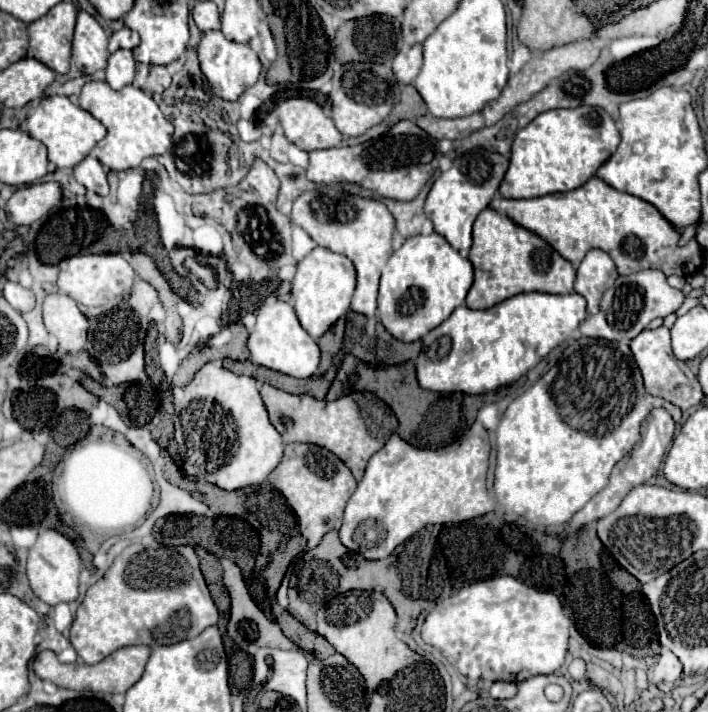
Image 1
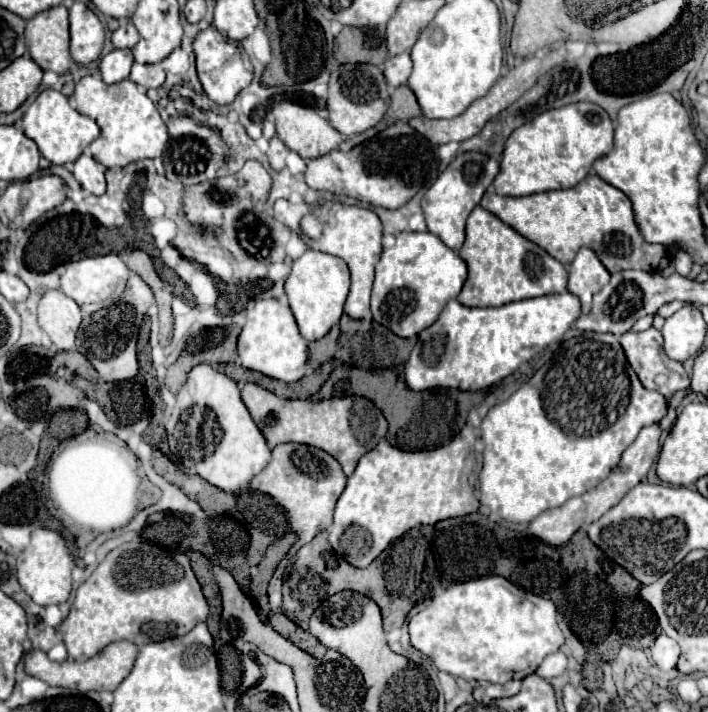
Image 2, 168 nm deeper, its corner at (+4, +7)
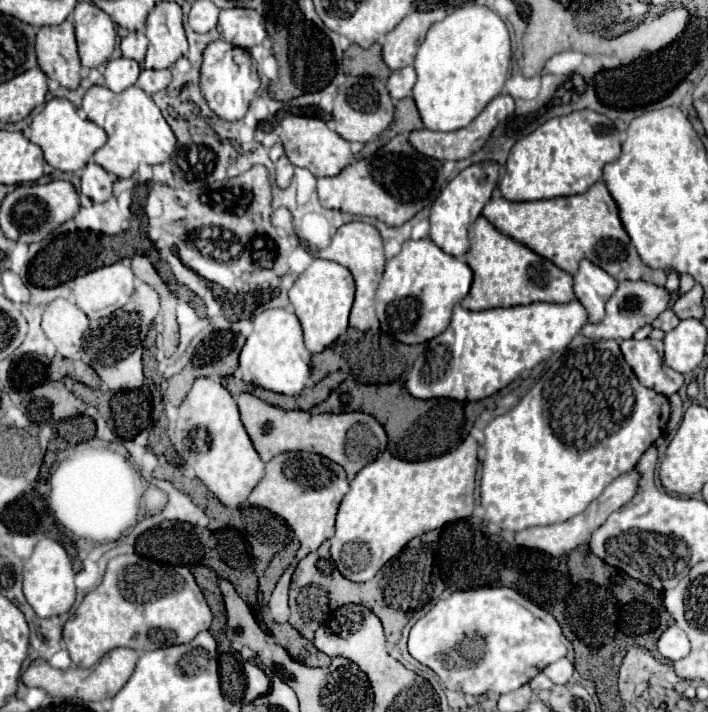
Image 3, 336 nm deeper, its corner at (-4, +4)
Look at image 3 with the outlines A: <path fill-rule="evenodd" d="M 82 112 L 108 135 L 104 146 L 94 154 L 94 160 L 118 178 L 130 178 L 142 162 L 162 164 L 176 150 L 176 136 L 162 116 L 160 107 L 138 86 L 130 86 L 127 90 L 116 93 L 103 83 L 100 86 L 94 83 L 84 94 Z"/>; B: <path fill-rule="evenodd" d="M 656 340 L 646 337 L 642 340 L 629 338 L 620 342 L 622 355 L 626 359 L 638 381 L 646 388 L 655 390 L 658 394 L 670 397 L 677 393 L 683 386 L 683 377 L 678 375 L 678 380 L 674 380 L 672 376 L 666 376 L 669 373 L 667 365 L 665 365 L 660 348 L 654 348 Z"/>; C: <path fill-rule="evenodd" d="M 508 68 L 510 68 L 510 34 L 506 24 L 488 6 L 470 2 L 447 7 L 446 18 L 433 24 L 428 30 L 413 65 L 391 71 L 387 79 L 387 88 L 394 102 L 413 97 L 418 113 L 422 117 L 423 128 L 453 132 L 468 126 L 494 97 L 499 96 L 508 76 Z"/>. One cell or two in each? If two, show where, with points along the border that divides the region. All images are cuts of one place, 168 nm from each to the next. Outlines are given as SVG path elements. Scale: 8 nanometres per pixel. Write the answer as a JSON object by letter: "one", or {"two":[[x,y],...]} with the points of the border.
{"A":"one","B":"one","C":{"two":[[413,65],[416,78],[411,96]]}}

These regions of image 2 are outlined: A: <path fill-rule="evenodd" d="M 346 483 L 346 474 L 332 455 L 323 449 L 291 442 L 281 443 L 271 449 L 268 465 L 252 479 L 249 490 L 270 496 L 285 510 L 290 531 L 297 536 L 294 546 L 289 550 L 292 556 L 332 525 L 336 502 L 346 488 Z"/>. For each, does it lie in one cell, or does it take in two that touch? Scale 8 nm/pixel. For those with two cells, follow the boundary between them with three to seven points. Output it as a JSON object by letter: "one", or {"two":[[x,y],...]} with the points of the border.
{"A":"one"}

